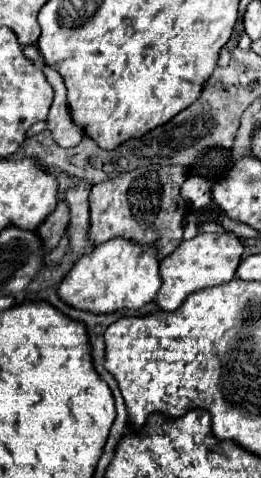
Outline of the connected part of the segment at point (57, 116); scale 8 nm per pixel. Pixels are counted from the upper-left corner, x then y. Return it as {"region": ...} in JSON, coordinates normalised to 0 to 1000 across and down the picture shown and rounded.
{"region":[[[165,138],[165,151],[211,188],[211,209],[203,209],[188,243],[180,243],[180,268],[195,272],[211,301],[234,301],[234,310],[280,310],[310,297],[318,272],[295,268],[295,259],[280,259],[280,251],[264,243],[264,226],[249,218],[249,201],[257,201],[249,176],[218,159],[218,151],[203,151],[203,142]]]}

